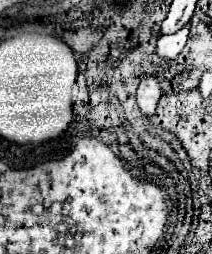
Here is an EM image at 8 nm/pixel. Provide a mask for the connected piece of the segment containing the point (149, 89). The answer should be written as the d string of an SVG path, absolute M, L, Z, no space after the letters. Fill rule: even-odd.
M144 77L144 79L140 81L138 93L136 93L136 101L138 101L140 111L142 111L146 117L152 117L152 115L154 115L160 97L162 97L160 83L158 83L154 77Z

